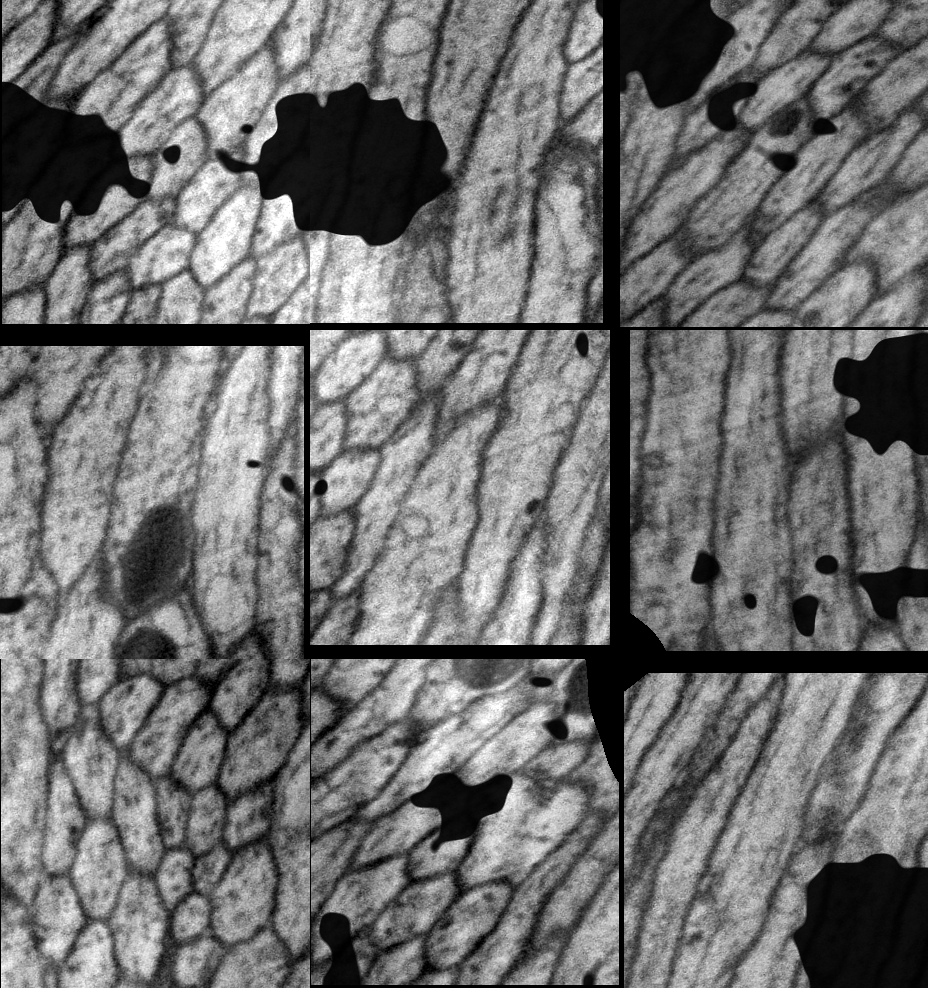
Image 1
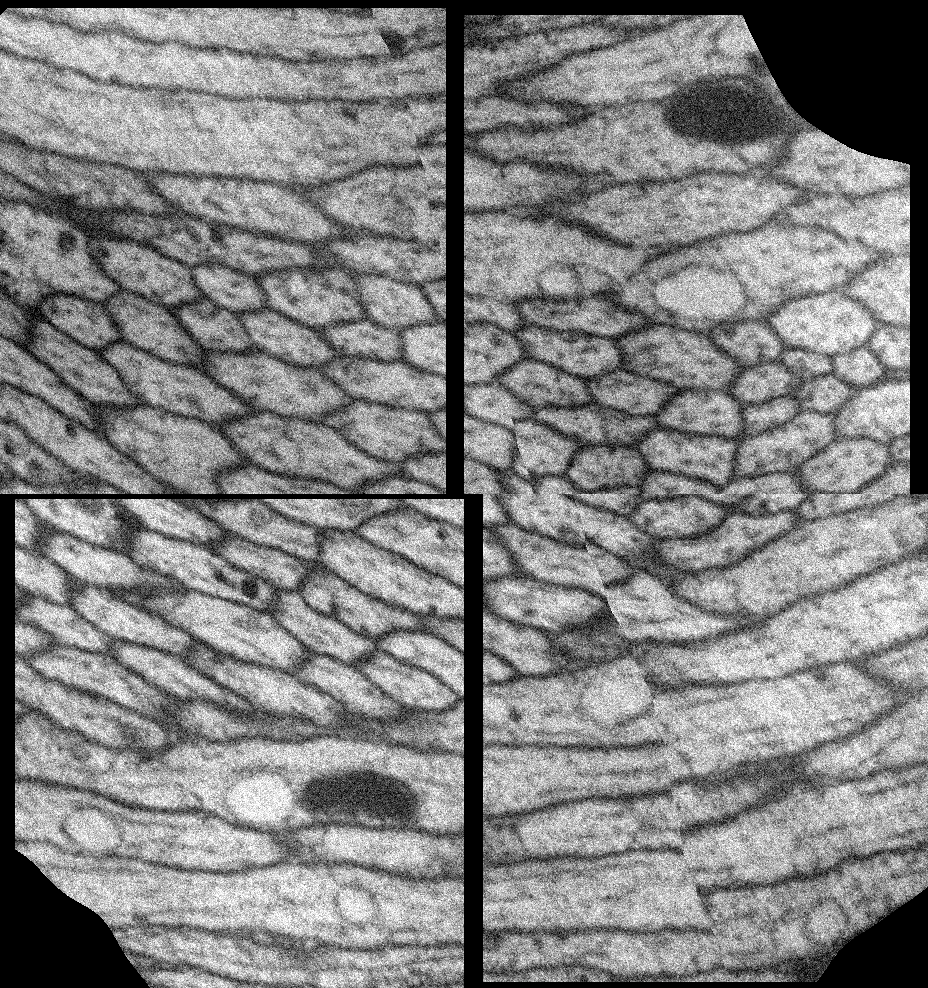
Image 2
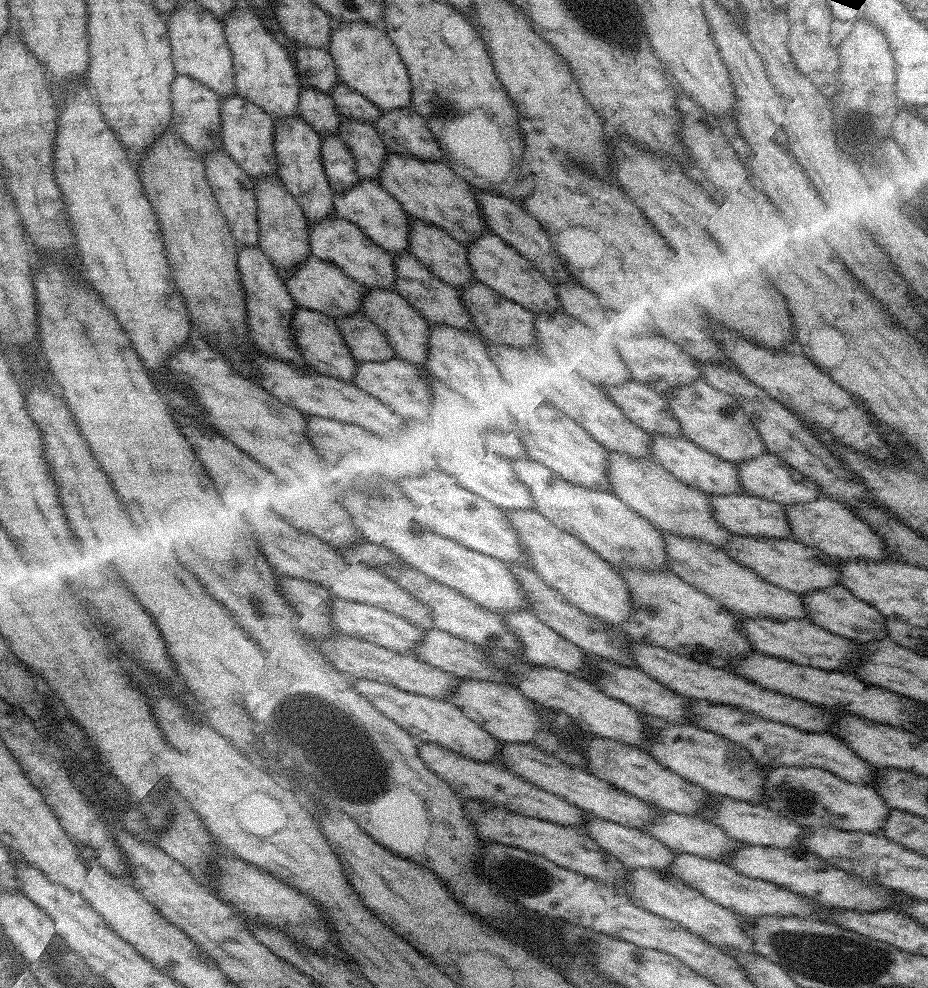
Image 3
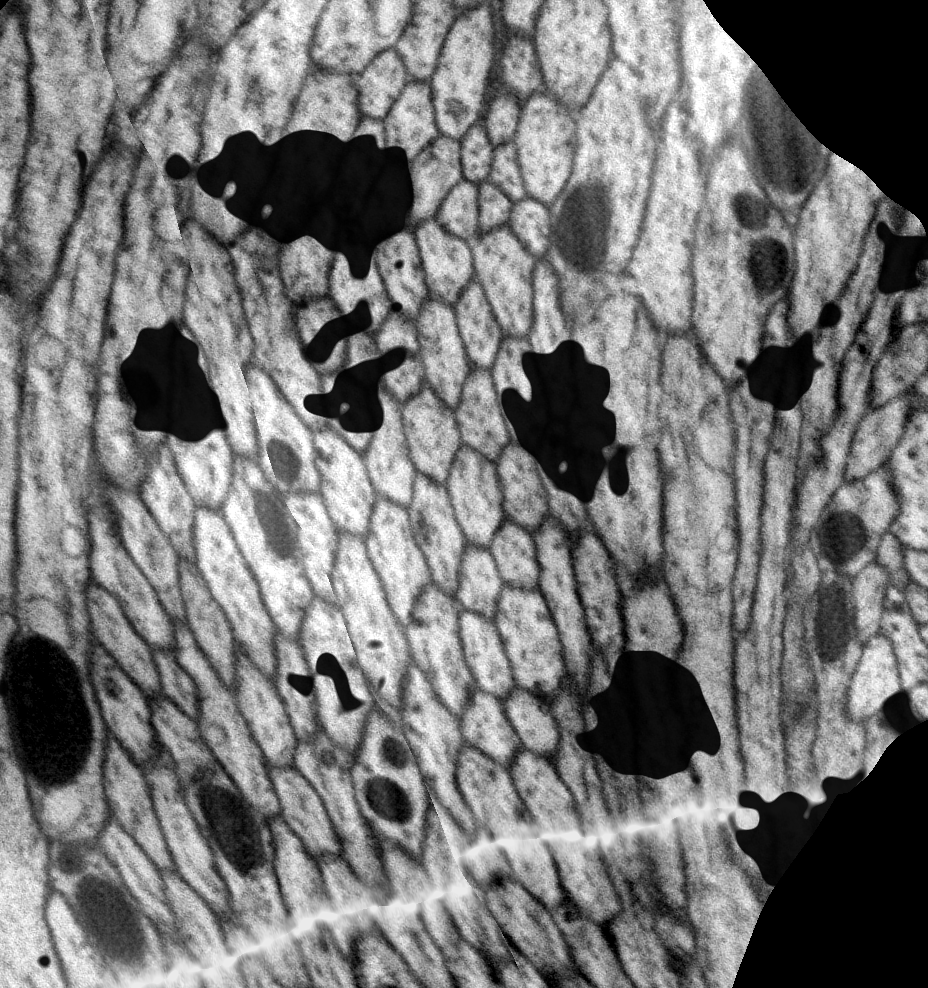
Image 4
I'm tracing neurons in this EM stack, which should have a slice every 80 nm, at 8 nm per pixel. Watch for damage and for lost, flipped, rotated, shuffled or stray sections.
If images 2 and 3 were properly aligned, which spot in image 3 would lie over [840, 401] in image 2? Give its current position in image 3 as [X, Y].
[307, 112]

